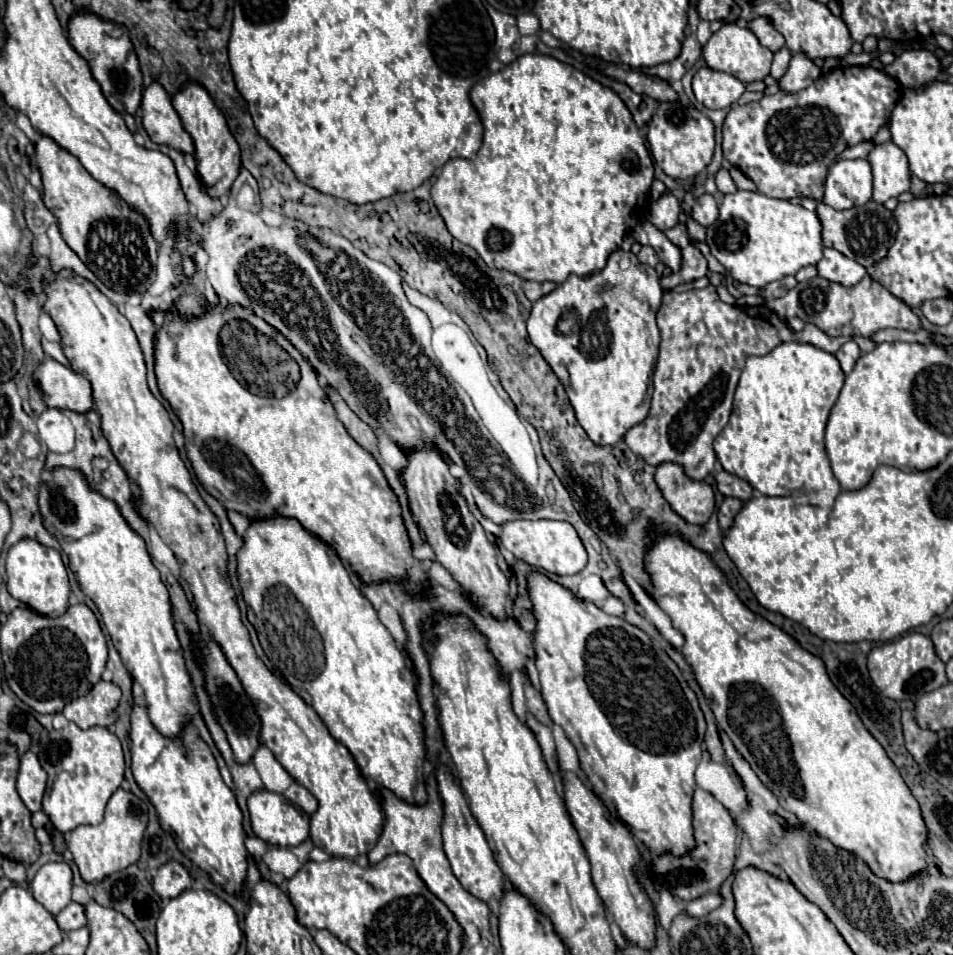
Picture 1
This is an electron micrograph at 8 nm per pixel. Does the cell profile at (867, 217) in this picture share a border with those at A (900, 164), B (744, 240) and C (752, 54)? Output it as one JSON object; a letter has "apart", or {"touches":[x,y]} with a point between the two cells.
{"A":{"touches":[876,201]},"B":{"touches":[820,225]},"C":"apart"}

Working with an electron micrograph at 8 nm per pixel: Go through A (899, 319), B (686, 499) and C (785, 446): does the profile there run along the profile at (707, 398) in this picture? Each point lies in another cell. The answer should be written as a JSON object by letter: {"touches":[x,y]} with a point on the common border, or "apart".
{"A":{"touches":[827,333]},"B":{"touches":[683,468]},"C":{"touches":[740,376]}}

